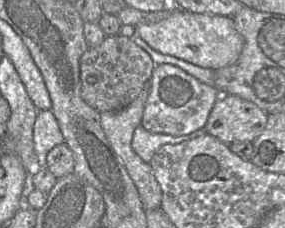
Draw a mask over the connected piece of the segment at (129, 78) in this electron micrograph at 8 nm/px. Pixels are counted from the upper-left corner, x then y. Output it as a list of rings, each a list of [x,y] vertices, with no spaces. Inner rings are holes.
[[[116,35],[89,49],[80,59],[81,97],[99,113],[128,106],[150,82],[156,65],[151,56],[132,39]]]

